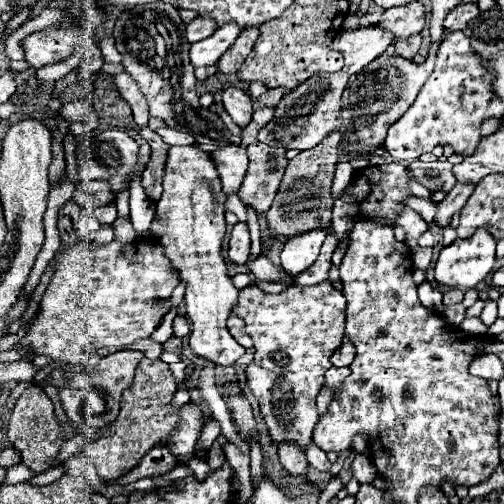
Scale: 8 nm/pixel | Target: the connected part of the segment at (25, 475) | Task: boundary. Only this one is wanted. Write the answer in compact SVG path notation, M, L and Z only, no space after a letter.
M15 464L13 466L13 484L17 482L29 482L35 476L35 472L31 472L25 464Z

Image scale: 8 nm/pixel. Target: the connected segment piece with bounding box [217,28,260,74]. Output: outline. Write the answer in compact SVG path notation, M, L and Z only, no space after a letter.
M245 28L239 36L239 40L223 54L223 60L219 60L219 72L221 74L231 74L231 72L237 72L245 58L249 56L249 52L253 50L253 44L255 40L259 38L259 28Z

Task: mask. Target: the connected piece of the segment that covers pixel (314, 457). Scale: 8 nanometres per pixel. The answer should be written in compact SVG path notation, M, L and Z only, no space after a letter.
M309 444L305 454L307 454L307 460L309 460L309 464L313 468L317 468L321 472L329 472L331 470L331 462L327 460L327 454L321 448L315 448L315 444Z

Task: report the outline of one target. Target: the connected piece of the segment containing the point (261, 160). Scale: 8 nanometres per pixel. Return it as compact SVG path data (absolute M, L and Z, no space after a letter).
M255 142L253 146L247 146L249 170L241 184L239 198L255 212L269 210L287 168L287 146L281 142L277 144L279 146L267 146L265 142Z

